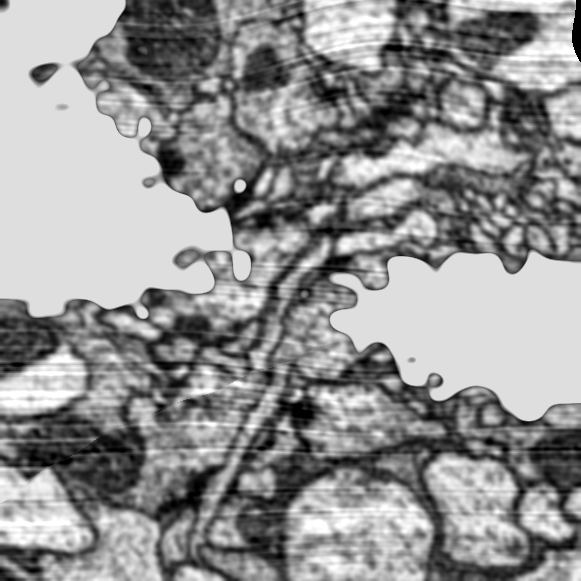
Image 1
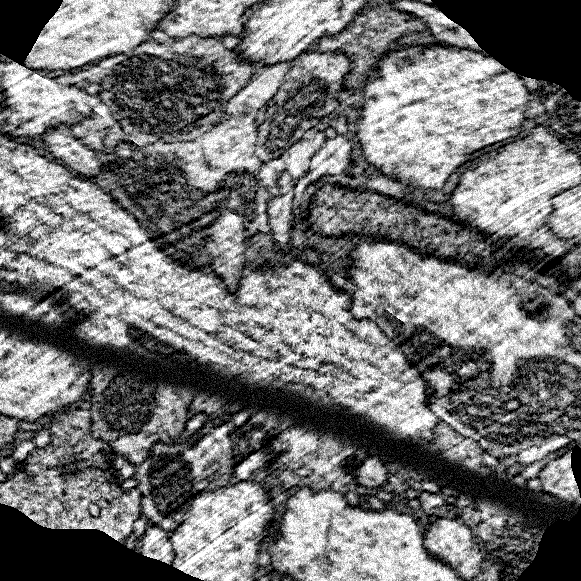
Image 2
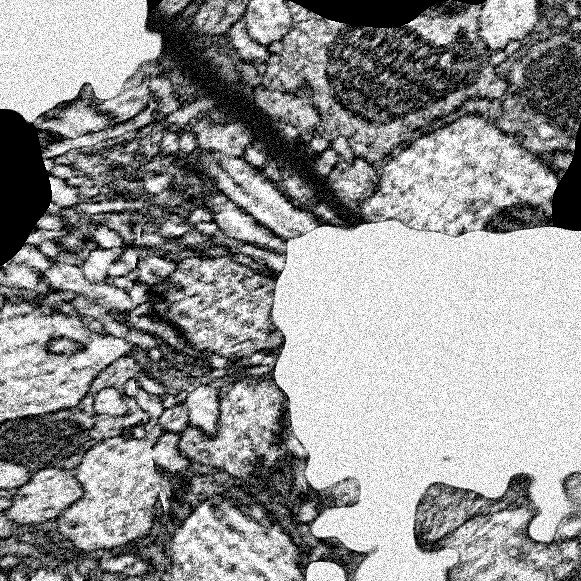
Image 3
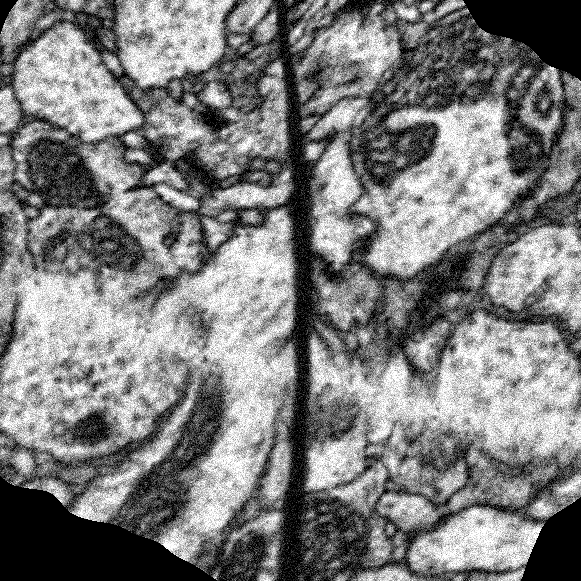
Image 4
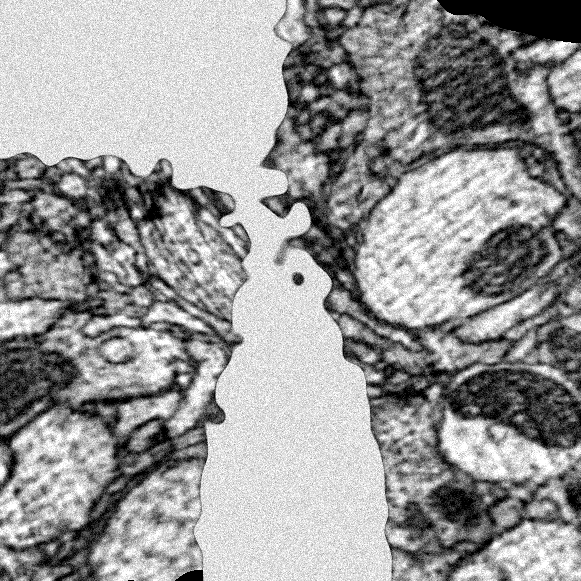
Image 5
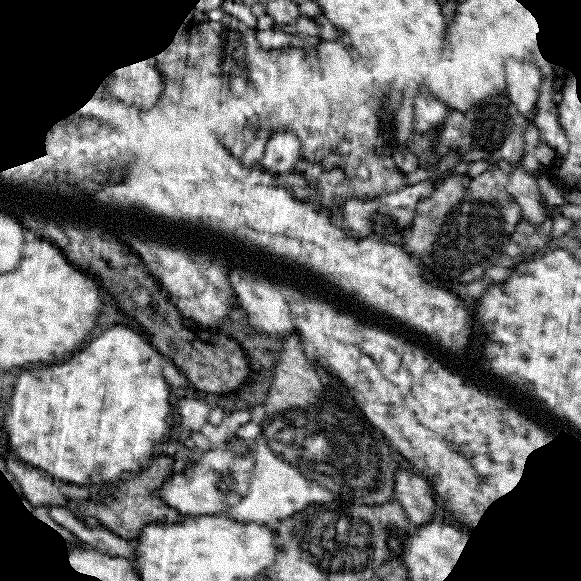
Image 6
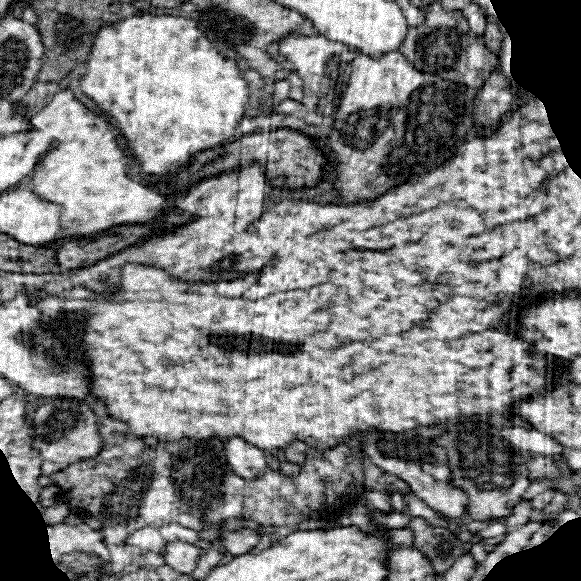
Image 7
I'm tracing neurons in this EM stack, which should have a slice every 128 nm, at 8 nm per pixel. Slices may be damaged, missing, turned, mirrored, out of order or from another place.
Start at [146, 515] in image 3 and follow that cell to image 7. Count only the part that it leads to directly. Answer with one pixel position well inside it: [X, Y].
[111, 181]

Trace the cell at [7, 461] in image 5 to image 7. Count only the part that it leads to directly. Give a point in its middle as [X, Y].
[27, 220]

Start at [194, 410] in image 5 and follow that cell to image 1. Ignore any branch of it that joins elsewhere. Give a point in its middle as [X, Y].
[393, 381]

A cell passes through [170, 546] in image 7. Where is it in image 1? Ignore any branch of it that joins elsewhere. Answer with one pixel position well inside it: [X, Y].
[574, 161]

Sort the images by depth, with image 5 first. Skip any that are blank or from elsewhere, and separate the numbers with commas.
5, 3, 1, 4, 2, 6, 7

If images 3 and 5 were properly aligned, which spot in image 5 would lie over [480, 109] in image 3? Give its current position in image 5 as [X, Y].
[529, 135]

